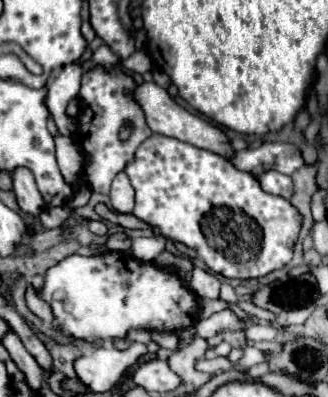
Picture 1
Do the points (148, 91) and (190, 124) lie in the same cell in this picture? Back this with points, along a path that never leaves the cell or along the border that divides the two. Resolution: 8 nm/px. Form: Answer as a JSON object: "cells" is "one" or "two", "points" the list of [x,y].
{"cells":"one","points":[[170,103]]}

